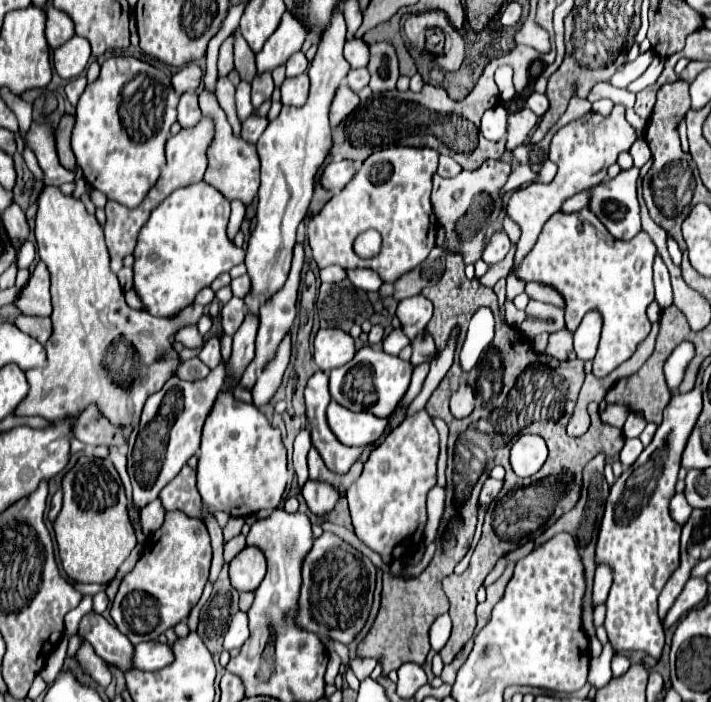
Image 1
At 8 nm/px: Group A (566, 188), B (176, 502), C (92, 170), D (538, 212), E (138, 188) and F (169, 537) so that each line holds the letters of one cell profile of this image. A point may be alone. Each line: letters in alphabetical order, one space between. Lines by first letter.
A D
B
C E
F

